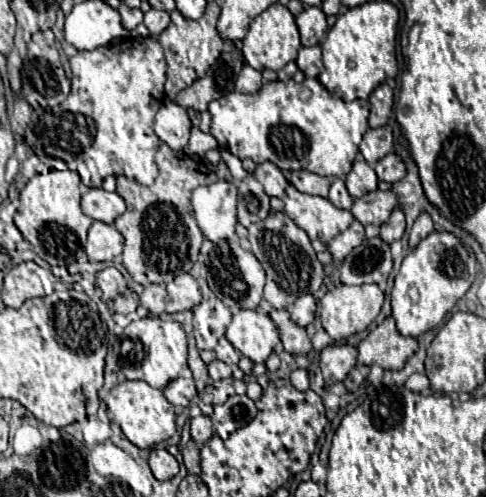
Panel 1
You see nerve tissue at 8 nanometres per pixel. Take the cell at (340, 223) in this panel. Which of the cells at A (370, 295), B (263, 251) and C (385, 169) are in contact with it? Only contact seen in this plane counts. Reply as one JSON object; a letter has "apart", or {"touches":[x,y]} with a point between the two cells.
{"A":"apart","B":{"touches":[296,225]},"C":"apart"}

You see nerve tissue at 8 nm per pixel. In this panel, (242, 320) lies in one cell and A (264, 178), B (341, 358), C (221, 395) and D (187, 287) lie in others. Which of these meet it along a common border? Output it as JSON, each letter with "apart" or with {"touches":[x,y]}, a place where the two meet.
{"A":"apart","B":"apart","C":"apart","D":"apart"}

